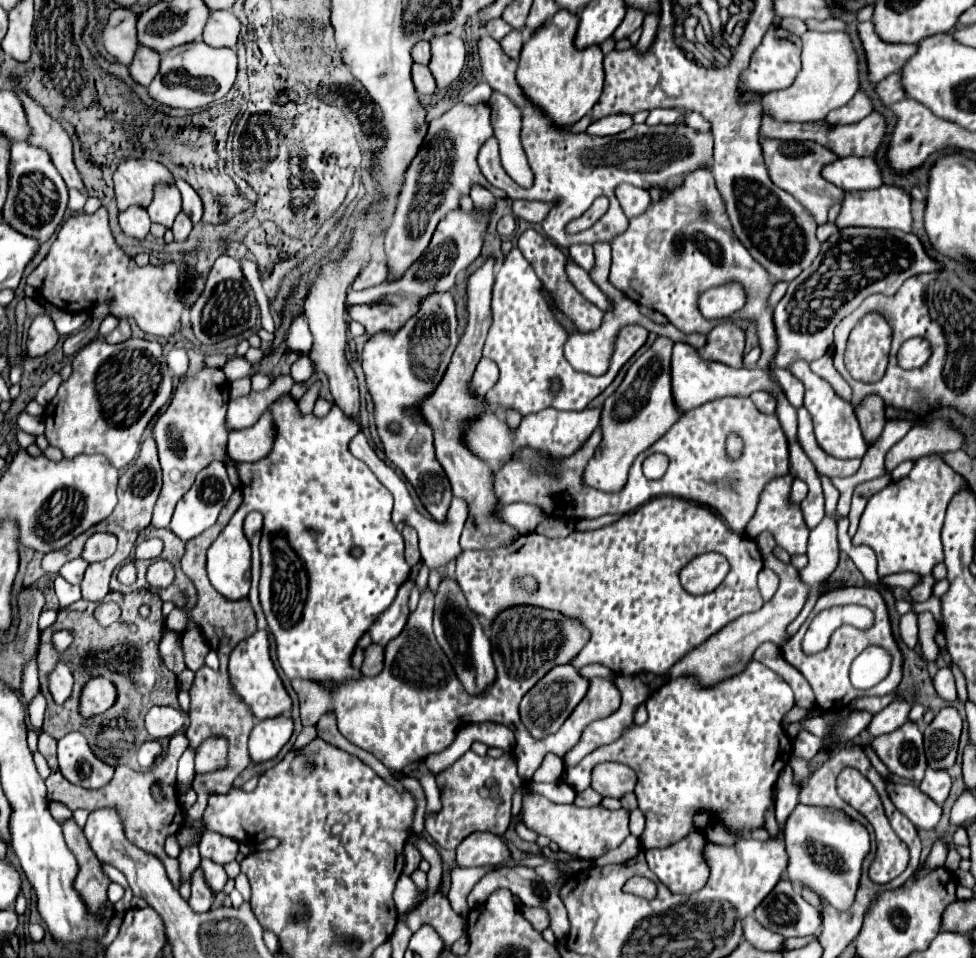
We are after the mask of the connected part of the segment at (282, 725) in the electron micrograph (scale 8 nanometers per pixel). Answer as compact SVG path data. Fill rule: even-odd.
M280 714L270 720L260 720L252 728L252 734L248 740L250 760L254 764L260 764L276 758L282 746L290 740L292 730L294 730L294 722L290 714Z

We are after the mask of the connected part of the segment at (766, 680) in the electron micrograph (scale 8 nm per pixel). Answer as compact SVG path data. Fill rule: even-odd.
M752 660L742 674L728 678L712 688L704 688L692 678L676 678L650 694L646 702L648 708L646 724L630 726L622 734L622 738L618 738L610 746L602 746L590 752L588 756L582 758L580 764L564 770L562 778L576 792L582 792L590 786L590 774L598 762L614 760L630 766L638 774L636 796L640 810L646 816L646 830L640 836L640 842L642 848L646 850L648 866L670 892L692 894L704 888L710 874L710 868L702 858L702 848L706 844L706 838L702 832L692 830L694 814L704 812L712 816L718 824L726 826L730 834L744 836L756 828L764 828L764 814L772 806L774 782L780 770L790 760L790 738L782 730L782 716L794 705L793 691L789 685L772 670L760 666L760 662L756 660Z

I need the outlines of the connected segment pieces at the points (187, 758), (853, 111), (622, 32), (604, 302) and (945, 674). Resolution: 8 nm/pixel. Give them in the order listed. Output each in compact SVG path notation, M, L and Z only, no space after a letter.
M188 748L182 758L180 758L180 764L178 764L178 792L180 794L186 794L190 788L192 788L192 780L194 780L194 754L192 754L192 748Z
M856 92L856 96L848 104L840 106L838 110L828 112L828 116L824 118L824 122L830 124L830 126L854 124L854 122L866 118L870 112L872 112L872 104L870 104L868 96L864 92Z
M628 10L626 12L626 18L622 20L622 24L616 28L616 32L614 32L614 40L618 42L618 40L622 40L622 38L628 38L634 30L638 30L640 26L642 26L642 20L644 20L644 16L640 16L640 12L638 10Z
M570 262L570 264L566 266L566 272L568 272L570 280L574 282L574 286L576 286L590 302L594 302L602 312L608 312L608 310L610 310L612 300L608 300L608 296L598 288L598 284L590 278L590 274L588 274L586 270L582 270L578 264Z
M948 666L940 668L938 674L934 676L934 686L938 690L938 694L946 700L956 700L956 684L954 684L954 676L952 676L952 670Z

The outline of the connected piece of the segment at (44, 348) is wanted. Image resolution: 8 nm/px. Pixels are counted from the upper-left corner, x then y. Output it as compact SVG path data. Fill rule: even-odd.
M40 314L34 318L30 330L28 330L28 340L26 340L26 352L28 356L44 356L50 352L58 342L58 332L52 324L52 320L46 314Z

